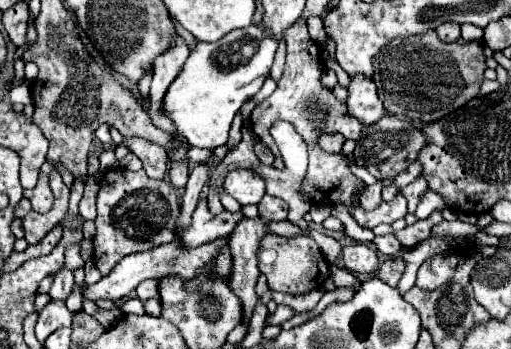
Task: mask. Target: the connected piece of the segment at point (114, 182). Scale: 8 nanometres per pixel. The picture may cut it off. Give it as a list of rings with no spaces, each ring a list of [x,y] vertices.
[[[127,169],[107,171],[97,195],[97,233],[93,237],[95,267],[101,275],[109,275],[125,255],[149,251],[173,241],[179,211],[179,199],[167,181],[153,181],[143,169],[137,173]]]

